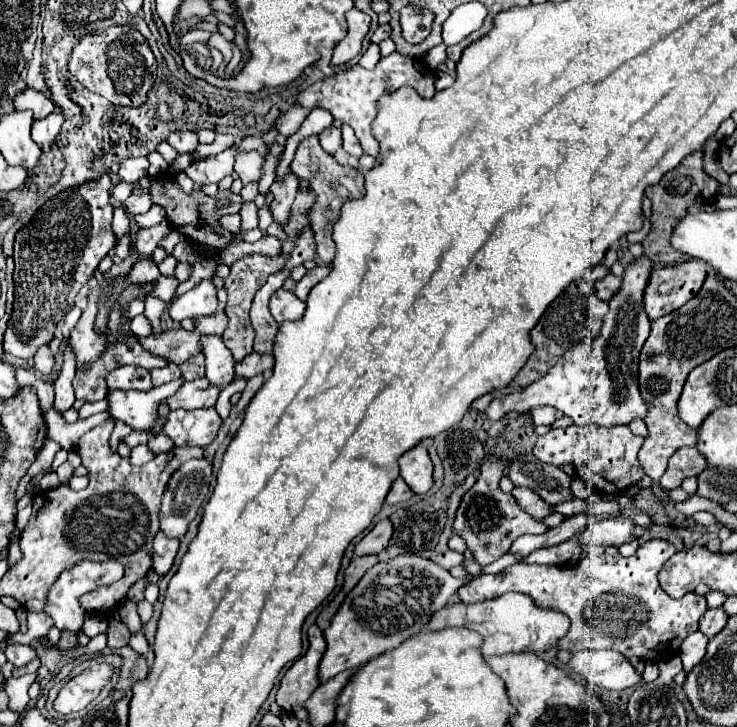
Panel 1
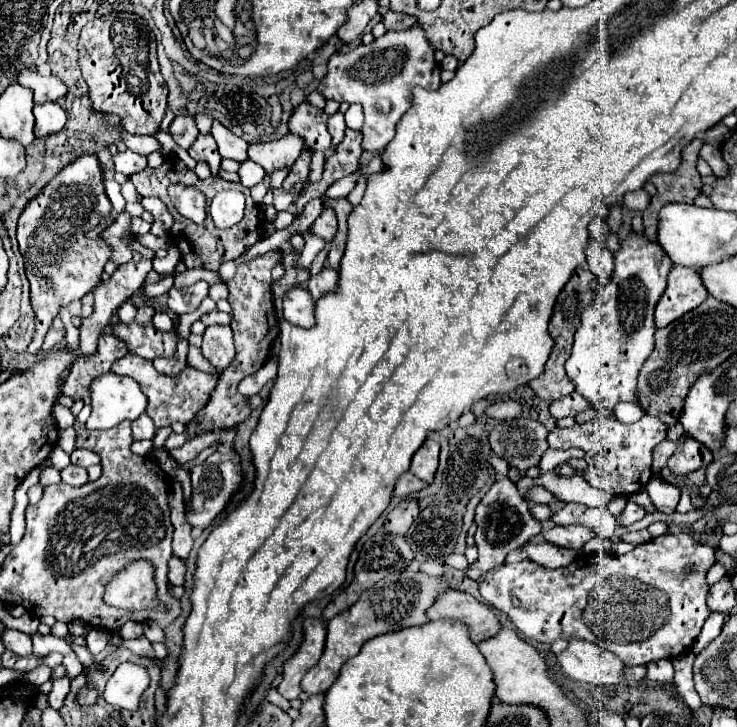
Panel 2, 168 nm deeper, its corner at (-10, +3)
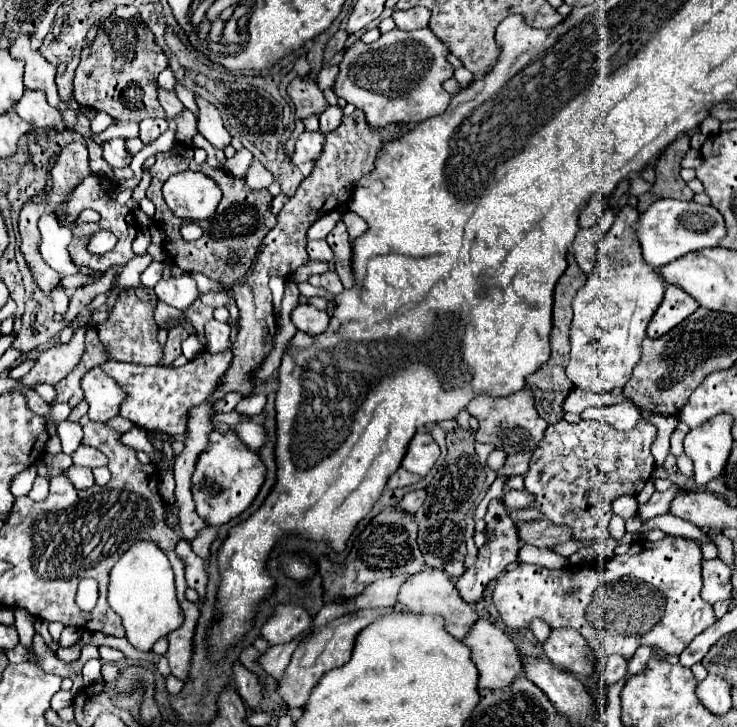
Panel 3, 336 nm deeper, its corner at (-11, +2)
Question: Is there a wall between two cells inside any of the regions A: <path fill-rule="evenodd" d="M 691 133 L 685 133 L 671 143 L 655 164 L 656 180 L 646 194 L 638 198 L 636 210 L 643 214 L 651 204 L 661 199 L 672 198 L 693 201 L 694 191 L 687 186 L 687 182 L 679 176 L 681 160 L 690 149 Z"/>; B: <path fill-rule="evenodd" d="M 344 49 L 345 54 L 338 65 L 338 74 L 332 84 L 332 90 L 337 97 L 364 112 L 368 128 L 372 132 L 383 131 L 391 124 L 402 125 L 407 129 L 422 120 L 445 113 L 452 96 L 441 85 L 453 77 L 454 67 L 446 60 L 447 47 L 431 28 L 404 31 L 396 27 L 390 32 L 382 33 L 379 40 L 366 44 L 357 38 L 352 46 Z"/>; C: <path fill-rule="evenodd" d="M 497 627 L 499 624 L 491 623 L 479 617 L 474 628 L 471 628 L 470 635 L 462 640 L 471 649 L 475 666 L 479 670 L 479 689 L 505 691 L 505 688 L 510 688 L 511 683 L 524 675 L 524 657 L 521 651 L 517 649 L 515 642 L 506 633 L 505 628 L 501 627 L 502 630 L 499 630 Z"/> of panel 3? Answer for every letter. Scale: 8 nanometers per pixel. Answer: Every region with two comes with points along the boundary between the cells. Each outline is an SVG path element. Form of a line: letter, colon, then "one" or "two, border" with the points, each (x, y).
A: one
B: one
C: one

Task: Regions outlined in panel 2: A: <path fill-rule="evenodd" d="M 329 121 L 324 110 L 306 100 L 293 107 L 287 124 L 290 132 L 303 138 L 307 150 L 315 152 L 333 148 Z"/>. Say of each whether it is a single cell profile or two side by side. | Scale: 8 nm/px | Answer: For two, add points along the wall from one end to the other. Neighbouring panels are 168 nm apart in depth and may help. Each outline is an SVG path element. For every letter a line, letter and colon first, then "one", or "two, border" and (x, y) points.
A: one

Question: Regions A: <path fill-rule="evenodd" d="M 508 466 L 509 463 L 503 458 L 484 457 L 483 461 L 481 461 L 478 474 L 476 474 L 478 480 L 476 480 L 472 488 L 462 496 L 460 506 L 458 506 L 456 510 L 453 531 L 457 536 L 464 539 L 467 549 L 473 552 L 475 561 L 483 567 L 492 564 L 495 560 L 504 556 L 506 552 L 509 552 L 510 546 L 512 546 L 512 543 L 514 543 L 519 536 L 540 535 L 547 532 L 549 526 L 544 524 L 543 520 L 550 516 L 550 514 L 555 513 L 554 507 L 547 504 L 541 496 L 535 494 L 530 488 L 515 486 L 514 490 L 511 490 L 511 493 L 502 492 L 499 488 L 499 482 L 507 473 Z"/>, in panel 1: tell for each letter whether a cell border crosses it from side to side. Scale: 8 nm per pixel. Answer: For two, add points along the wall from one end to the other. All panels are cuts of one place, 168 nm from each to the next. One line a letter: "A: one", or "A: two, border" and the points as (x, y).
A: two, border (511, 493), (515, 501), (531, 517), (542, 521)

